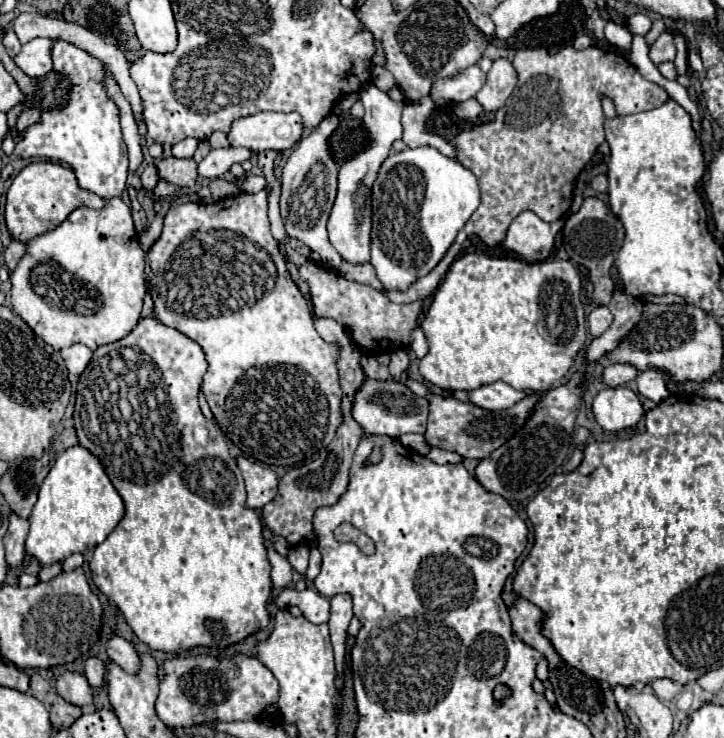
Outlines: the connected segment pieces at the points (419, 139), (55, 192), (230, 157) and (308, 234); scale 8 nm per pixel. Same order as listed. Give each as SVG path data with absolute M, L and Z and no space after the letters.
M428 96L424 100L420 100L418 104L406 104L404 112L402 112L402 126L404 126L404 136L402 140L410 146L410 148L420 148L420 146L432 146L436 150L440 150L444 156L448 158L456 158L456 152L452 150L452 146L438 134L430 134L426 130L426 122L428 116L432 114L432 110L436 108L436 102Z
M32 162L28 164L14 180L6 194L6 208L4 208L4 220L8 226L8 232L18 242L28 242L40 234L46 234L60 226L76 208L86 206L92 210L102 210L104 200L88 190L82 190L76 182L76 176L68 166L56 164L56 162Z
M230 148L230 150L210 150L204 160L198 164L198 174L212 180L230 170L234 162L244 162L252 158L252 150L248 148Z
M336 114L326 116L314 132L310 132L306 138L302 138L294 146L294 152L288 156L282 168L282 196L280 196L280 214L282 214L288 236L302 240L310 250L316 250L322 256L324 266L332 270L340 270L340 264L342 264L340 254L332 250L332 244L328 242L328 232L326 232L328 214L336 198L338 166L328 154L326 140L332 134L332 130L336 130L338 122L340 122L340 116Z

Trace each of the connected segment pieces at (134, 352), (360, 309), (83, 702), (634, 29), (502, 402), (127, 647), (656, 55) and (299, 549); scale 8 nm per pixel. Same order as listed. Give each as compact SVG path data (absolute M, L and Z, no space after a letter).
M148 316L148 318L140 320L138 326L126 338L94 350L90 364L80 374L78 392L76 392L74 428L78 434L78 442L80 442L80 446L90 450L100 460L104 472L108 474L114 488L118 490L118 494L124 500L124 518L110 532L110 536L94 550L94 556L90 560L92 580L98 586L98 590L104 592L120 608L126 622L130 624L130 628L142 642L146 642L152 650L160 650L160 652L168 652L168 654L180 654L192 646L226 648L226 646L232 646L234 642L250 636L252 632L260 630L270 620L268 602L272 596L272 580L270 580L270 562L268 562L268 554L264 548L260 518L254 510L246 508L246 490L244 490L242 474L236 466L236 460L230 456L226 442L218 434L216 422L206 420L198 408L198 392L200 392L202 376L206 374L206 368L208 368L208 362L196 342L192 342L190 338L184 338L184 334L180 334L178 330L156 322L154 316Z
M306 262L300 266L300 276L310 284L312 292L312 304L314 312L318 316L328 316L340 322L344 328L350 330L352 340L362 346L368 352L376 352L384 346L396 346L396 348L406 348L410 342L410 332L418 324L418 314L422 310L422 302L412 302L412 304L394 304L384 294L378 290L350 282L338 272L326 270L324 266L318 266L316 262Z
M64 672L56 678L56 692L70 704L86 708L92 704L92 688L88 680L76 672Z
M638 12L638 14L632 14L632 16L627 19L627 24L633 35L645 35L648 30L650 30L650 26L652 26L652 20L650 20L646 14Z
M492 382L470 392L470 402L484 410L506 410L526 398L526 392L514 390L506 382Z
M112 636L108 640L108 656L128 674L140 672L140 656L134 650L130 642L126 642L122 636Z
M662 32L658 36L658 40L650 46L650 60L654 64L660 64L660 62L666 62L666 60L674 60L674 56L676 56L676 48L674 48L674 42L672 42L672 34Z
M298 544L298 546L294 546L294 548L290 548L290 552L288 552L288 562L292 564L292 568L300 574L300 576L304 576L306 574L306 568L308 568L308 554L310 554L310 548L306 546L306 544Z

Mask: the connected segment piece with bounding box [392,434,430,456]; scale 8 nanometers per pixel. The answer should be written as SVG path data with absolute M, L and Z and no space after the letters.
M404 434L404 436L398 436L398 438L392 438L394 442L406 446L406 448L412 448L416 450L418 454L428 454L430 452L430 446L424 442L424 436L422 434Z

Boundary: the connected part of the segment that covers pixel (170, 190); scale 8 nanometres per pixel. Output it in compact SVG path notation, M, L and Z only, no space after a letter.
M160 180L160 182L158 182L158 186L154 188L154 198L164 198L164 196L176 196L176 192L178 192L178 186L172 186L172 184L168 184L168 182Z

